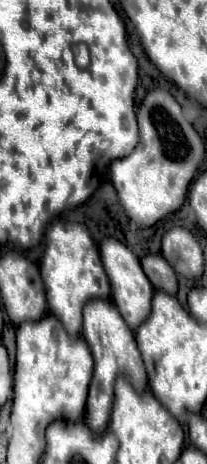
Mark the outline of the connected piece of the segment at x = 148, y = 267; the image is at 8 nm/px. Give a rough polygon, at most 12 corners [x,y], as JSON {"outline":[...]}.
{"outline":[[145,256],[143,272],[165,294],[177,294],[177,276],[163,256]]}

